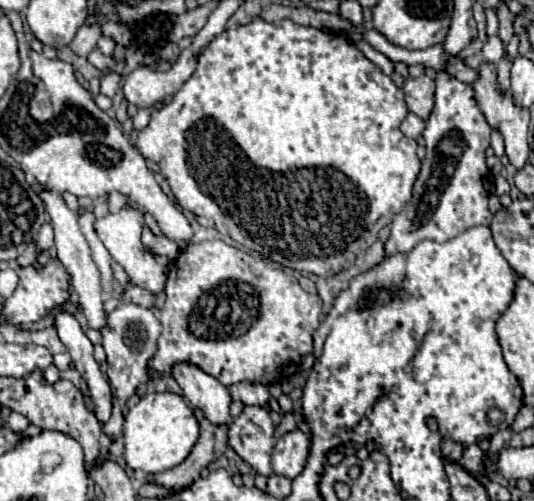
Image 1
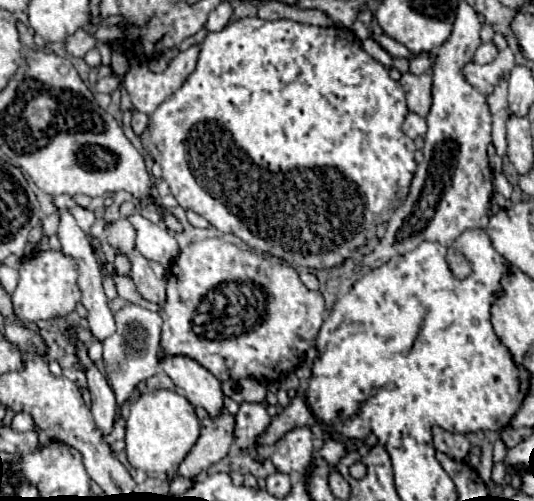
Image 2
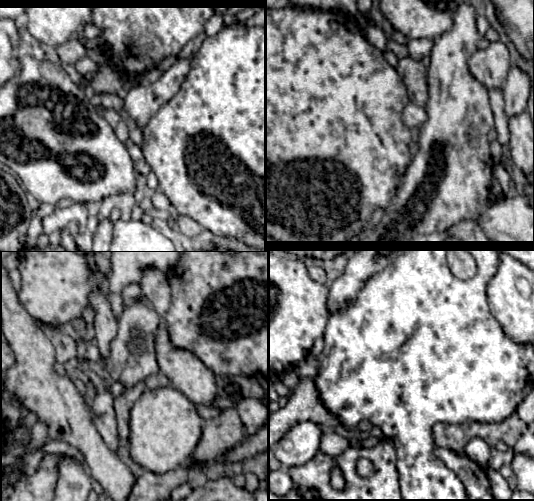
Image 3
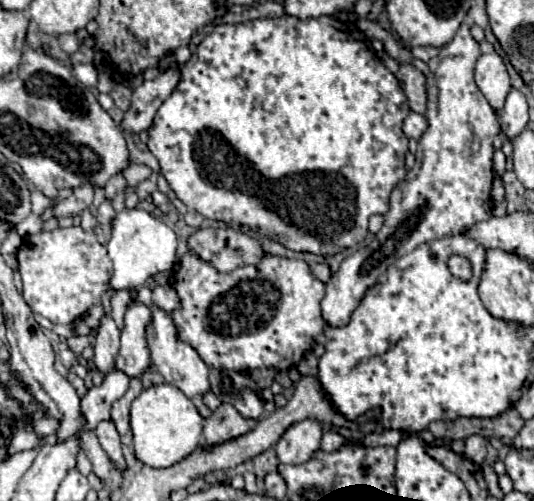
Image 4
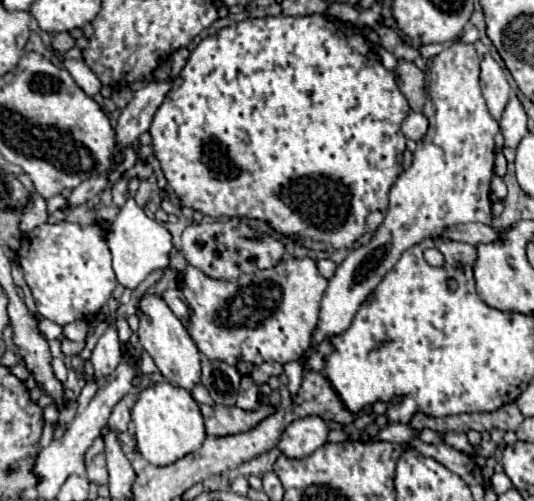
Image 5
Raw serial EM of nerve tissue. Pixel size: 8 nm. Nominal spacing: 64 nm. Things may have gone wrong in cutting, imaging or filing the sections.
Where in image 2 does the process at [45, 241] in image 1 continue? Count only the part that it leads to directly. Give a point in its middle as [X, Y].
[50, 223]

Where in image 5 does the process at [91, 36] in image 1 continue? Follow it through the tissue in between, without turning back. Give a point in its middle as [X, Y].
[61, 44]

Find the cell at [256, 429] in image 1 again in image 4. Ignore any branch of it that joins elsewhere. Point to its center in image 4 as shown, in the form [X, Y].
[251, 405]

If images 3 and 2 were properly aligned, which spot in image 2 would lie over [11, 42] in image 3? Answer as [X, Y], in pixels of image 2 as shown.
[15, 34]

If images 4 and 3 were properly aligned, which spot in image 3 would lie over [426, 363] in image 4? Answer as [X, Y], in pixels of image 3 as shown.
[429, 361]

